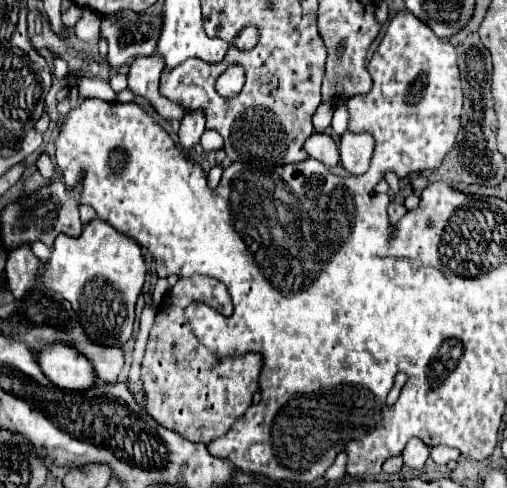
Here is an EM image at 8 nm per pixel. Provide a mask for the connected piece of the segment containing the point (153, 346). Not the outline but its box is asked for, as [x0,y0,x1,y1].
[142,276,262,444]

